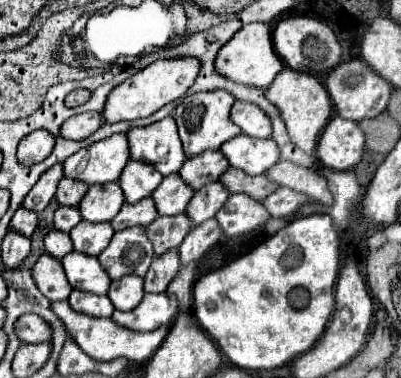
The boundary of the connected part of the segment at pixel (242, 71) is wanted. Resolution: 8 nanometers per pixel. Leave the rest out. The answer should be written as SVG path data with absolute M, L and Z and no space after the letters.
M267 23L245 25L241 31L237 31L233 35L233 39L227 45L223 45L219 49L219 53L215 57L215 71L221 77L233 79L235 83L241 83L241 85L259 87L259 89L267 89L281 69L283 69L283 63L277 57L277 53L273 51L271 27Z

